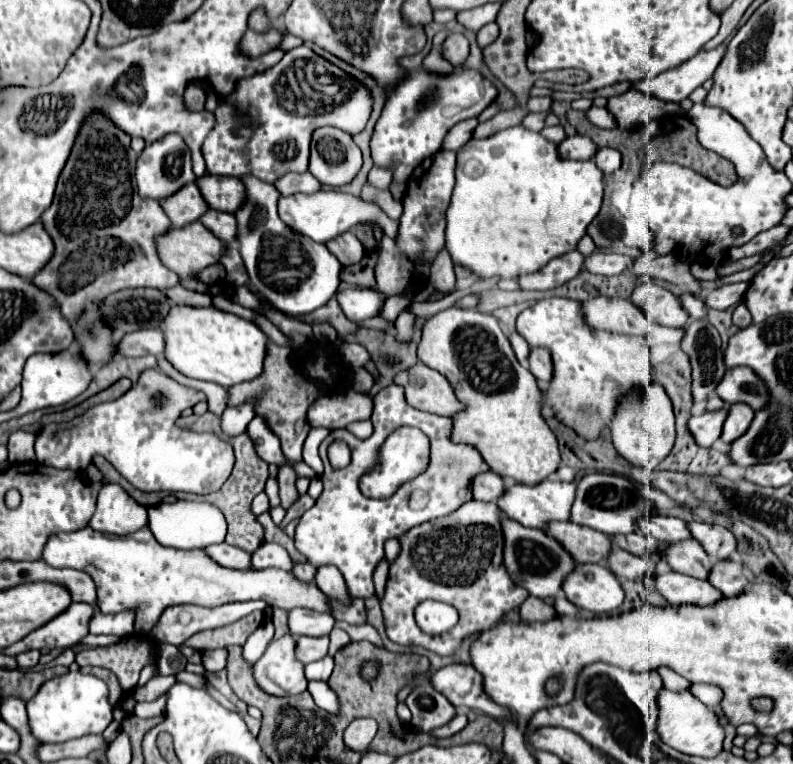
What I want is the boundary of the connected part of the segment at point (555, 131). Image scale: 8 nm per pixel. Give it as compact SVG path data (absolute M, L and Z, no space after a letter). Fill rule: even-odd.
M558 125L558 127L544 127L544 129L542 129L542 135L544 135L548 141L554 141L556 145L566 139L566 133L564 133L564 127L562 127L562 125Z

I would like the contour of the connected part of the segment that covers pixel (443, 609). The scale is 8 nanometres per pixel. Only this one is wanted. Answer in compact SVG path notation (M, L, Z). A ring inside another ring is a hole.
M424 601L416 607L416 623L428 635L444 635L458 623L458 611L442 601Z

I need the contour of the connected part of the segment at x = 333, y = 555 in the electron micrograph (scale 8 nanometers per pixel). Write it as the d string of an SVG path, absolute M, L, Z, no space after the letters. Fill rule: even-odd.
M388 385L374 397L372 411L374 433L368 441L356 441L356 437L348 437L346 429L330 431L330 435L320 445L320 457L324 461L324 475L320 477L324 483L322 495L316 499L314 507L308 509L300 523L296 525L294 543L296 549L308 559L310 565L334 565L346 579L348 591L352 597L368 599L374 595L374 569L384 559L384 543L388 539L402 537L408 529L432 521L436 517L444 517L464 505L464 501L472 499L472 477L478 473L490 471L486 461L480 461L480 451L474 445L454 443L450 433L454 429L450 417L440 417L432 413L424 413L408 405L404 397L404 389L400 385ZM410 425L418 427L430 439L430 463L428 469L414 477L412 481L398 487L398 491L388 499L370 499L364 497L358 489L360 475L369 471L378 461L378 449L385 439L398 427ZM332 441L344 441L352 451L352 461L344 469L334 469L328 461L328 445Z

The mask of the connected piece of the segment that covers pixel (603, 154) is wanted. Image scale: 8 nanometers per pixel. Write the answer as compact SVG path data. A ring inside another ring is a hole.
M598 148L596 151L596 157L594 157L594 159L596 159L596 165L598 165L606 175L610 175L610 173L614 173L614 171L618 171L618 169L620 169L622 156L619 151L618 156L615 156L616 154L616 151L611 152L608 148Z

